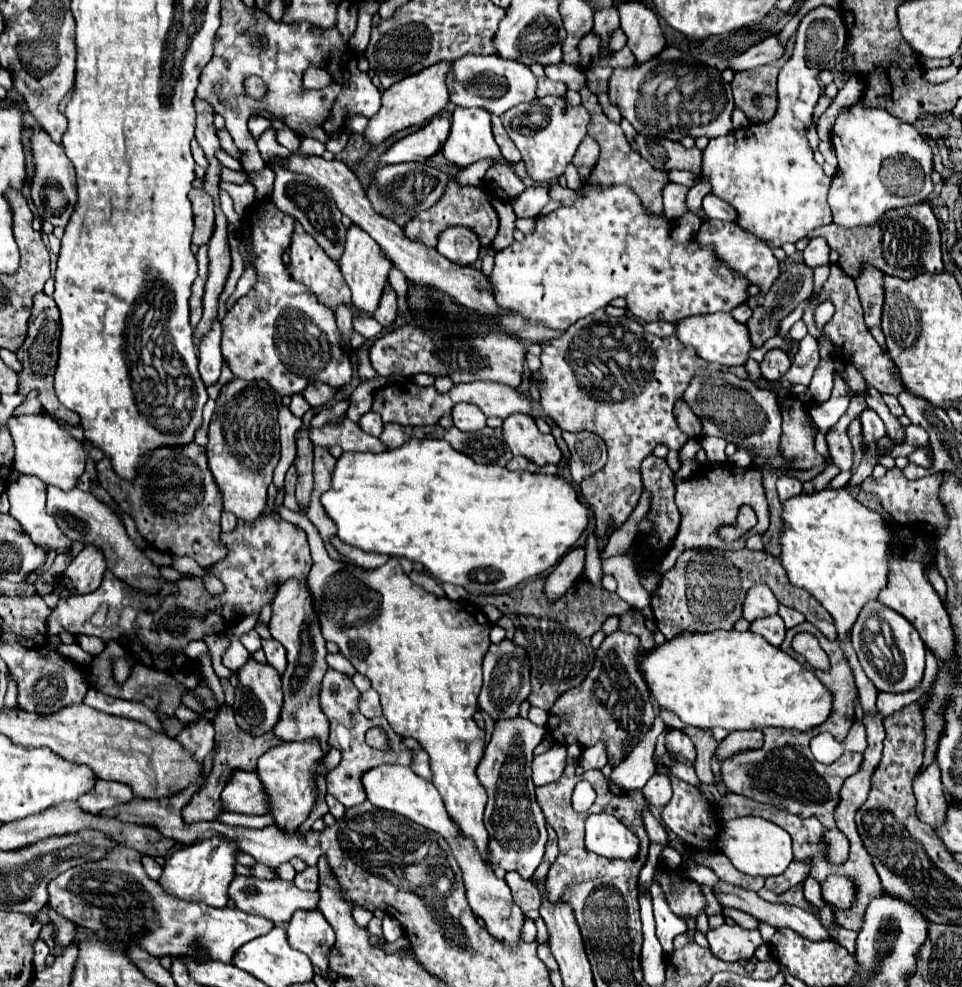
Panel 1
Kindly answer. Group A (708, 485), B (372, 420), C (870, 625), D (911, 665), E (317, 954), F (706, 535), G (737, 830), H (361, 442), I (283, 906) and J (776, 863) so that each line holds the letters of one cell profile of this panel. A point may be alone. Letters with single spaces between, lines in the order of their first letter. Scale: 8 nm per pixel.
A F
B
C D
E
G J
H
I

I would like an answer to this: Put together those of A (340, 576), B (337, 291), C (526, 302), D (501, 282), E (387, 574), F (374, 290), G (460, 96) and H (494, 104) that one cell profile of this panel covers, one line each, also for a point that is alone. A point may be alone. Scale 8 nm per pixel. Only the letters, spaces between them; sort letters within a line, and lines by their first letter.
A E
B
C D
F
G H

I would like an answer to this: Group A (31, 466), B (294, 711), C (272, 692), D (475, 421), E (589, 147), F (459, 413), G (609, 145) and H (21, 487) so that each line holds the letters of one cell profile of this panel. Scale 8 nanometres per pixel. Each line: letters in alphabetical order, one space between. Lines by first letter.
A
B
C
D F
E
G
H

